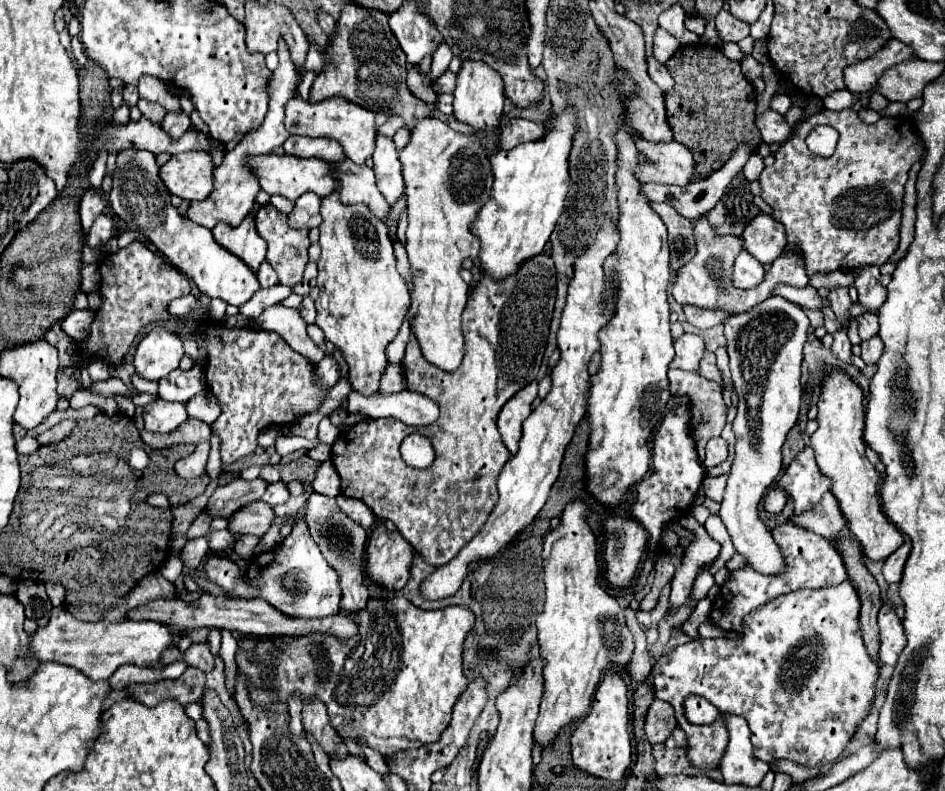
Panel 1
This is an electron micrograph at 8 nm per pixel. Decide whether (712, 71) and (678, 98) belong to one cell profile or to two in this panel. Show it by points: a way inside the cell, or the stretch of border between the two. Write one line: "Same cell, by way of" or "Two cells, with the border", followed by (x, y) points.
Same cell, by way of (675, 96)

